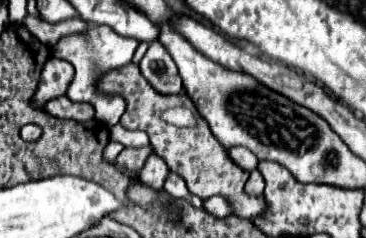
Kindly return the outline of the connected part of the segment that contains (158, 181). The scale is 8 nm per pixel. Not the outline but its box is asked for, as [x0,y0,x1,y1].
[140,154,168,190]

